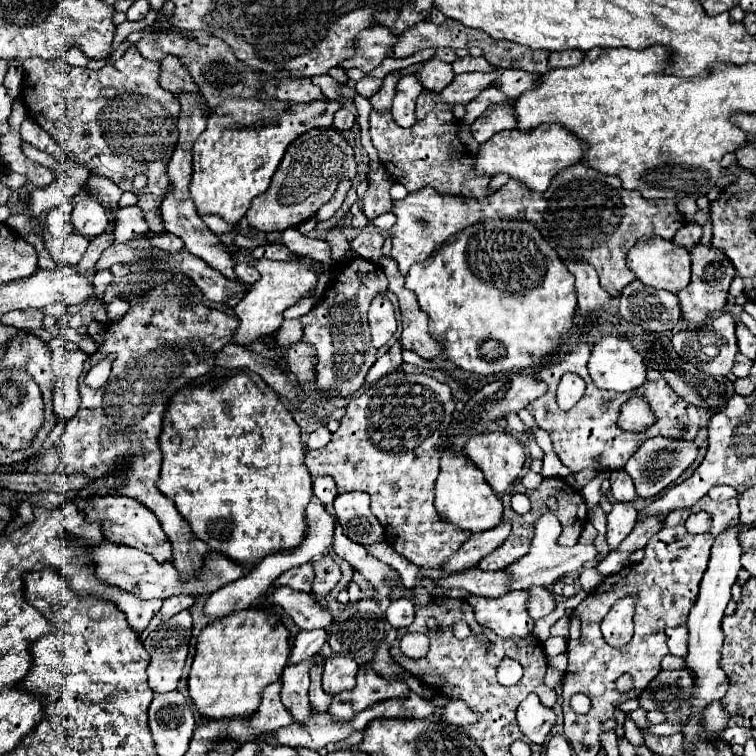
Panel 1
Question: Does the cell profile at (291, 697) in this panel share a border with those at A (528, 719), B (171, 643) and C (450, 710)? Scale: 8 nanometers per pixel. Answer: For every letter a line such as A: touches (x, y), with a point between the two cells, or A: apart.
A: apart
B: apart
C: apart

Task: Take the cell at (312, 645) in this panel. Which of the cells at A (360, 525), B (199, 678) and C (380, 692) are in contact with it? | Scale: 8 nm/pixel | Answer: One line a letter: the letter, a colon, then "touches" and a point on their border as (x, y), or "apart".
A: apart
B: touches (290, 652)
C: apart

